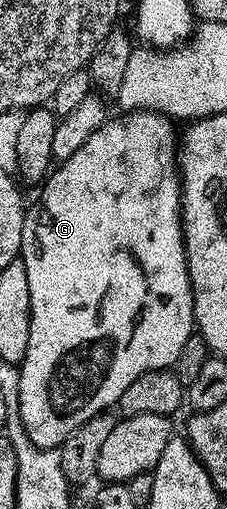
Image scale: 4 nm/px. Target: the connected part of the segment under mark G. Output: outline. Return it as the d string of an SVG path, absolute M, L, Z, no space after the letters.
M120 113L120 116L109 118L107 123L97 129L94 133L90 133L86 145L82 145L82 149L78 149L78 153L74 153L74 157L63 160L44 180L40 191L40 204L37 207L29 206L24 213L24 224L22 225L22 245L20 246L19 259L26 265L26 281L30 281L30 313L32 320L30 321L30 345L26 345L26 357L18 364L21 375L21 421L25 426L25 431L29 435L30 441L34 445L43 448L59 448L60 444L66 441L66 437L70 433L74 433L74 429L78 429L78 425L82 425L86 421L90 421L90 417L107 412L109 409L115 408L120 402L122 393L130 386L130 381L138 381L138 377L142 377L142 373L150 373L151 371L166 371L175 368L178 361L178 352L182 349L182 345L186 345L186 341L194 334L196 318L194 317L194 297L192 296L192 286L190 285L190 277L188 276L188 266L186 265L186 249L184 248L184 227L180 223L180 169L178 166L178 127L167 115L159 113Z

